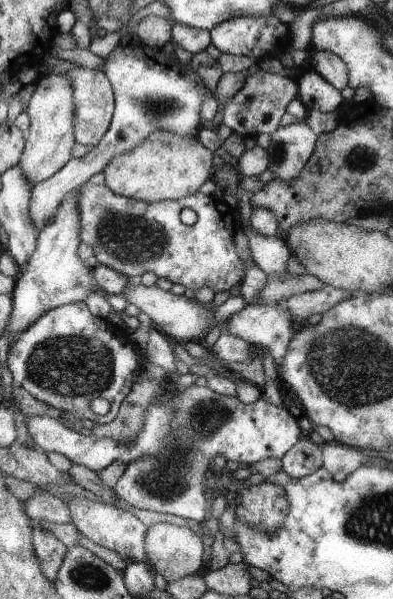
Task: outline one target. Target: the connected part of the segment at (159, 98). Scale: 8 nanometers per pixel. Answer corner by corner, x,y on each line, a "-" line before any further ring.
142,43
136,45
118,45
105,59
105,71
107,78
113,83
113,93
116,100
116,109
113,111
113,121
109,131
103,140
87,155
80,159
73,159
66,167
63,167
54,177
47,179
41,183
37,183
31,193
31,217
35,221
35,225
39,229
45,227
45,221
54,219
57,216
59,207
63,201
75,191
81,188
83,183
87,183
95,173
102,173
103,169
109,165
109,161
117,155
123,153
131,153
135,151
139,145
143,145
151,133
155,131
169,131
183,137
198,137
201,131
201,107
203,107
203,97
209,93
214,96
214,91
209,89
207,81
189,65
183,65
179,61
179,57
173,53
167,53
162,49
153,49
149,45

